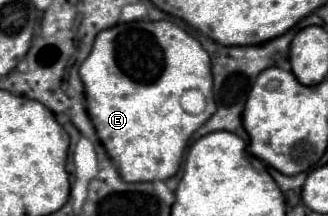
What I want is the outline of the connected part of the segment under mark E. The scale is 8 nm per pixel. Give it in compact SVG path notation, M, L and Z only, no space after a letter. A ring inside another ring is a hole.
M142 20L116 24L108 30L102 30L94 40L92 52L80 66L80 78L84 82L88 114L96 128L96 134L126 182L154 182L174 176L180 168L182 154L190 136L216 112L208 52L194 36L168 20ZM190 88L200 90L208 100L202 114L186 114L180 106L182 92Z

